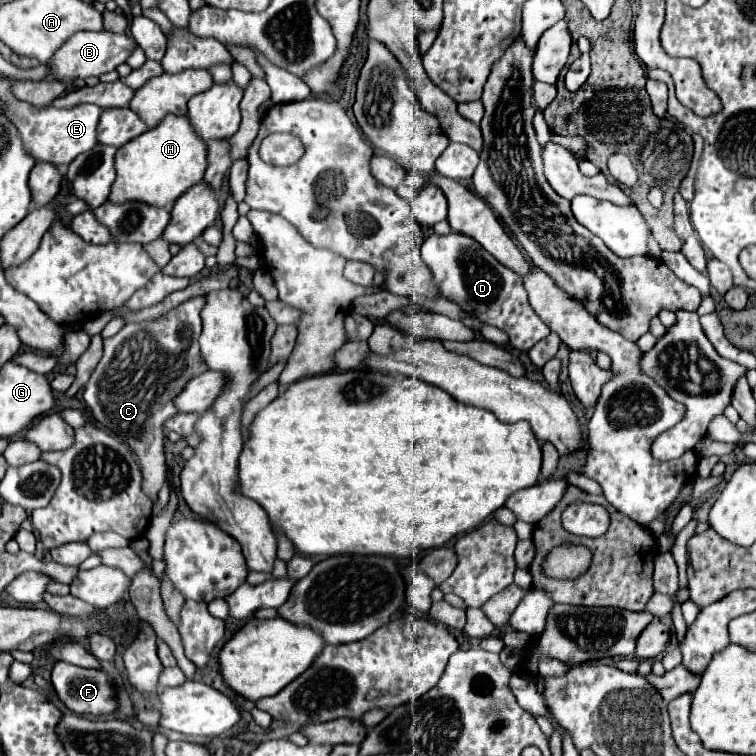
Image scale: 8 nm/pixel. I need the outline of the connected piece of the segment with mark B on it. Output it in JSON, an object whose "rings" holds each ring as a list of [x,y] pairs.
{"rings":[[[107,30],[77,32],[51,58],[53,74],[49,78],[67,82],[71,78],[87,78],[87,76],[99,76],[103,72],[111,72],[119,64],[123,64],[133,54],[135,48],[137,48],[137,42],[127,32],[123,32],[123,34],[115,34],[115,32],[107,32]]]}

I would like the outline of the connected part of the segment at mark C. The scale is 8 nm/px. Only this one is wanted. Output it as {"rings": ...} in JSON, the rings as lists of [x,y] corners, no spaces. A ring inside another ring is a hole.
{"rings":[[[191,298],[157,322],[143,326],[145,334],[139,334],[139,328],[121,328],[113,338],[105,340],[103,358],[95,366],[85,386],[83,398],[93,418],[117,434],[133,450],[143,470],[143,492],[147,492],[153,500],[157,498],[167,474],[163,454],[163,424],[177,414],[173,398],[191,378],[199,376],[207,368],[201,360],[197,344],[201,334],[199,314],[203,306],[205,298]],[[153,434],[157,434],[157,438],[151,438]]]}

